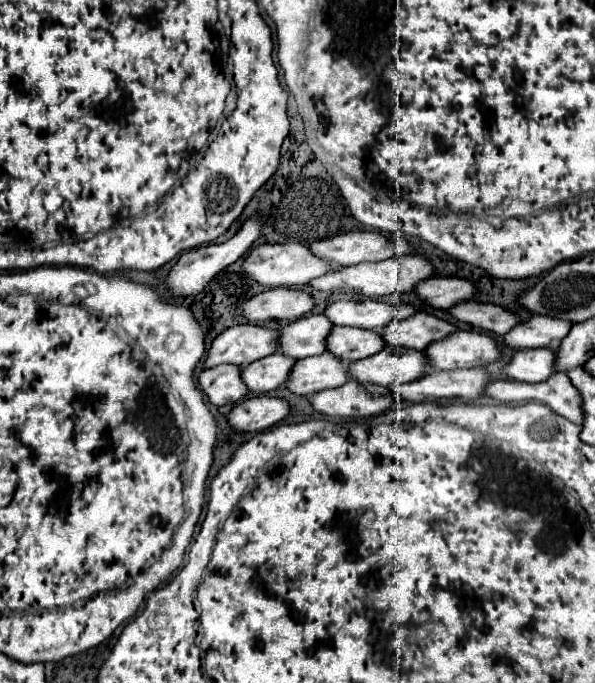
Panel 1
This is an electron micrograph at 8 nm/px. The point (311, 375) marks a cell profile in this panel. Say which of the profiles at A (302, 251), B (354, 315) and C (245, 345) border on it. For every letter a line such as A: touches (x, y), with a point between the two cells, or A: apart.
A: apart
B: apart
C: apart

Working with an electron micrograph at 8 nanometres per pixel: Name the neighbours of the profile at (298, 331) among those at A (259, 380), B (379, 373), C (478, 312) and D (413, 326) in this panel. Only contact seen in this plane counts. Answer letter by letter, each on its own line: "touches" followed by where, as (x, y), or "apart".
A: touches (286, 355)
B: apart
C: apart
D: apart

